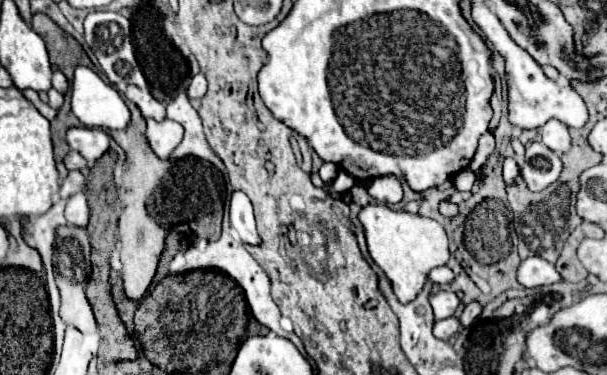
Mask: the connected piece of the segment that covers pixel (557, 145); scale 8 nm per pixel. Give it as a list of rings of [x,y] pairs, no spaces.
[[[550,120],[540,128],[540,132],[542,132],[542,142],[556,154],[564,154],[570,150],[570,134],[562,122]]]

